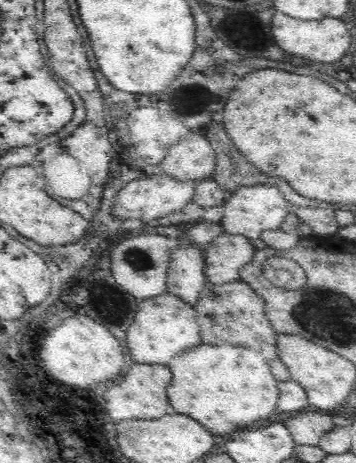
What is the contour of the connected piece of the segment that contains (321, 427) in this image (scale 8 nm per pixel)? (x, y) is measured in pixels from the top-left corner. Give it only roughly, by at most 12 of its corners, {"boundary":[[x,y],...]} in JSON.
{"boundary":[[317,409],[283,422],[296,445],[318,446],[334,429]]}

